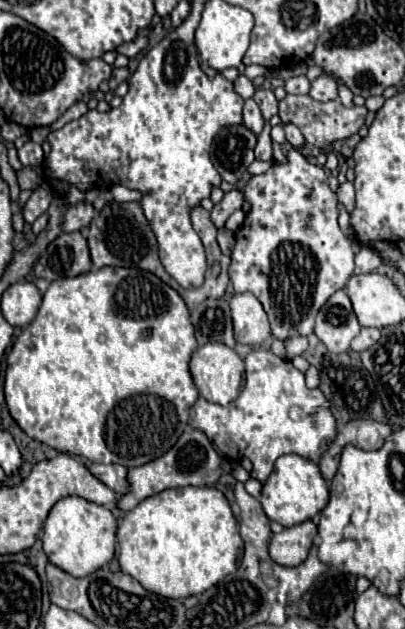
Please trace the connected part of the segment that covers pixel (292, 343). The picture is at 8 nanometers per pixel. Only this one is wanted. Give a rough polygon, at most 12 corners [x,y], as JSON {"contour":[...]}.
{"contour":[[302,336],[284,342],[288,358],[304,354],[308,340]]}

